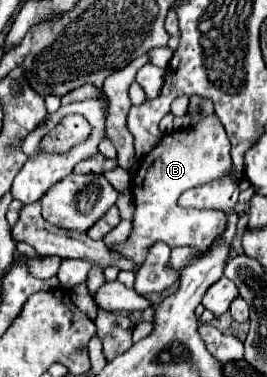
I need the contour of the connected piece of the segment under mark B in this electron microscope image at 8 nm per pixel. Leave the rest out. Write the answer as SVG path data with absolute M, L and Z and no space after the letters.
M216 116L204 118L194 128L182 128L165 134L160 144L142 158L140 168L132 178L132 194L136 204L132 236L126 244L112 246L112 250L132 258L134 262L144 262L148 246L154 242L166 242L170 248L208 248L226 228L226 214L222 214L222 210L186 210L178 206L178 198L194 186L204 186L206 182L214 182L232 172L234 164L230 162L230 140L226 138L226 130Z

